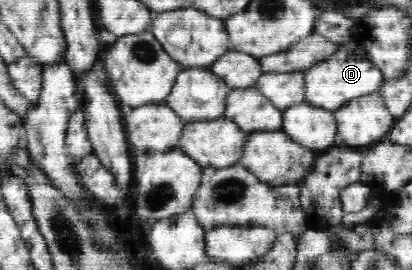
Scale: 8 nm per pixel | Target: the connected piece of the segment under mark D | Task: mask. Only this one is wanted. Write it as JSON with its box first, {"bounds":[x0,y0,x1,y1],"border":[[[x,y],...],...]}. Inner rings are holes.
{"bounds":[304,40,384,111],"border":[[[354,40],[342,44],[333,56],[318,62],[317,65],[310,66],[304,74],[305,101],[313,106],[325,107],[329,111],[338,109],[347,101],[353,101],[377,91],[384,80],[382,71],[367,55],[364,48]]]}

